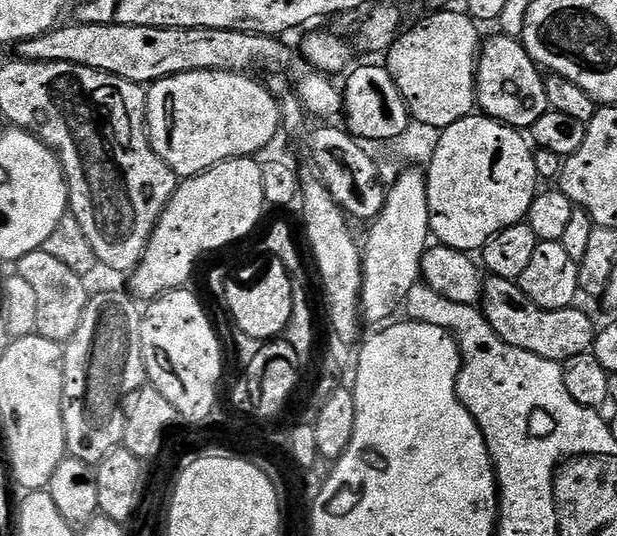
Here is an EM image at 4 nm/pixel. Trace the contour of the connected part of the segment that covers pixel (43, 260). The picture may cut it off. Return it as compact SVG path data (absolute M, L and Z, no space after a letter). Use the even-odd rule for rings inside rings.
M34 250L17 263L18 277L24 278L33 287L37 296L37 328L35 333L45 336L45 340L53 340L65 344L77 332L81 324L81 316L85 316L89 289L84 275L72 272L61 260L49 256L44 250Z

